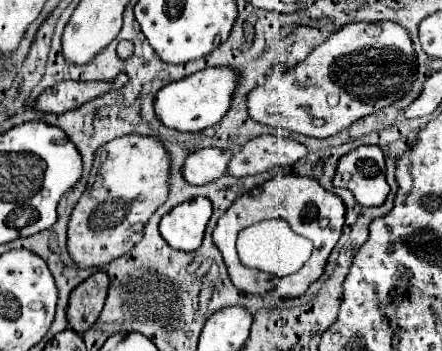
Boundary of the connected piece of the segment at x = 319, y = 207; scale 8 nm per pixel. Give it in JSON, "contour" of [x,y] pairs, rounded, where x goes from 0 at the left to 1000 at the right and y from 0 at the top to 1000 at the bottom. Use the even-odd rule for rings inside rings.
{"contour":[[[663,496],[618,501],[618,507],[600,513],[581,541],[568,541],[554,558],[541,558],[523,581],[523,593],[495,621],[495,632],[482,655],[482,689],[500,712],[505,741],[514,752],[514,769],[518,769],[518,786],[523,786],[523,803],[541,826],[563,832],[563,838],[600,838],[600,832],[613,832],[613,826],[631,821],[631,838],[640,849],[672,849],[672,843],[686,843],[695,832],[699,809],[713,803],[731,781],[740,735],[744,735],[753,701],[767,689],[776,632],[781,632],[781,581],[776,581],[776,570],[767,558],[740,547],[735,536],[726,536],[717,524],[717,513],[686,507],[686,501],[663,501]],[[613,621],[649,627],[654,644],[663,650],[663,661],[699,678],[713,695],[713,707],[708,707],[708,724],[695,741],[690,764],[681,764],[676,775],[667,775],[658,786],[645,786],[645,792],[627,792],[627,786],[613,792],[609,786],[604,792],[609,821],[590,821],[590,803],[586,803],[590,781],[577,764],[554,764],[545,752],[545,741],[536,729],[532,684],[536,684],[536,667],[550,650],[563,650],[563,644],[572,644],[590,627],[613,627]]]}

